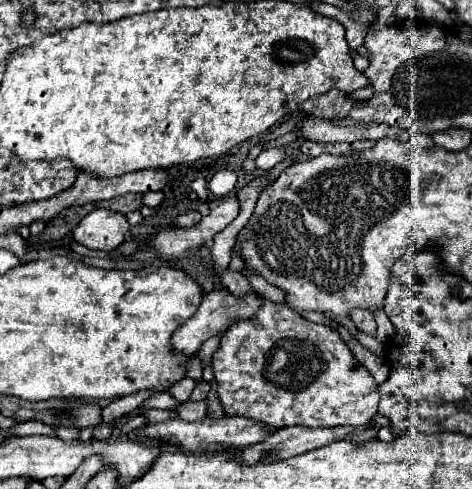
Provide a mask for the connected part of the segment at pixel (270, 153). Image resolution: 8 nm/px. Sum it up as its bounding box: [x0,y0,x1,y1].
[255,147,285,171]

